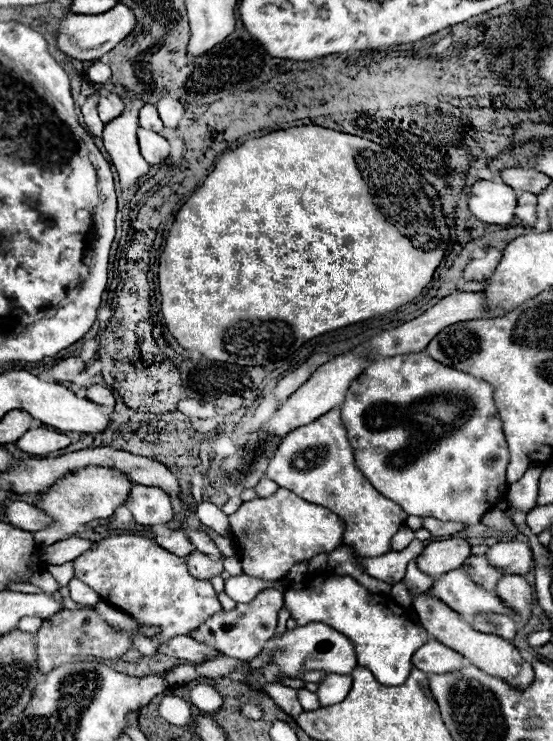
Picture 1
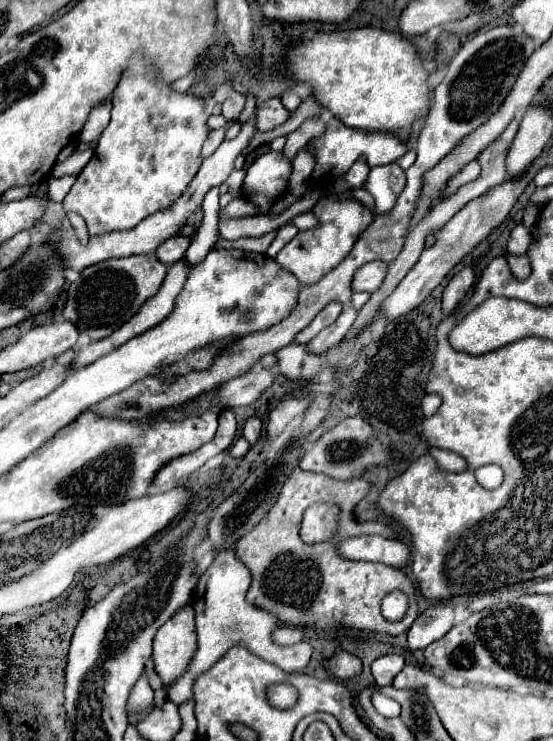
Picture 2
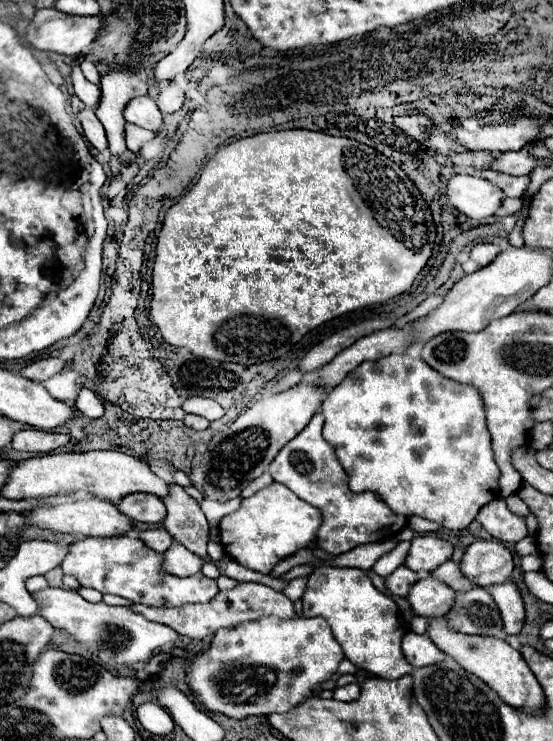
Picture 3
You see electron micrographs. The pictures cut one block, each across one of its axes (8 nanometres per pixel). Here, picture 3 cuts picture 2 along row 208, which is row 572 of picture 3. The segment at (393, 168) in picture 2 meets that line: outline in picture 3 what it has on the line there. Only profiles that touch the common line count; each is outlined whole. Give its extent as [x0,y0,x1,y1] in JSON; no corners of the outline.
[372,542,410,576]

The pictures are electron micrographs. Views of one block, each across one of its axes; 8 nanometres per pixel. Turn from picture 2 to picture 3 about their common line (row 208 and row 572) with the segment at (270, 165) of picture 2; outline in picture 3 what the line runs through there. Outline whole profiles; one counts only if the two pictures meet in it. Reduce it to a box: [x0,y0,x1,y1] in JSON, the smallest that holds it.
[220,482,320,574]

